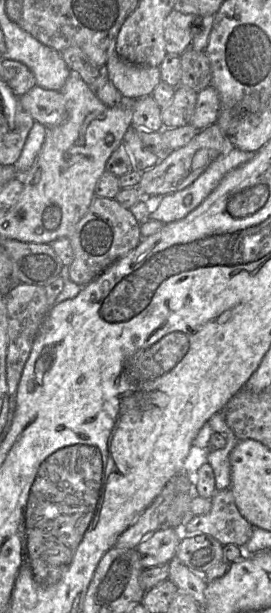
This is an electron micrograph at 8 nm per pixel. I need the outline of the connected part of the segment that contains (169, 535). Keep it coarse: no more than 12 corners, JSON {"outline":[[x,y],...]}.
{"outline":[[161,527],[136,547],[144,569],[176,559],[175,528]]}

